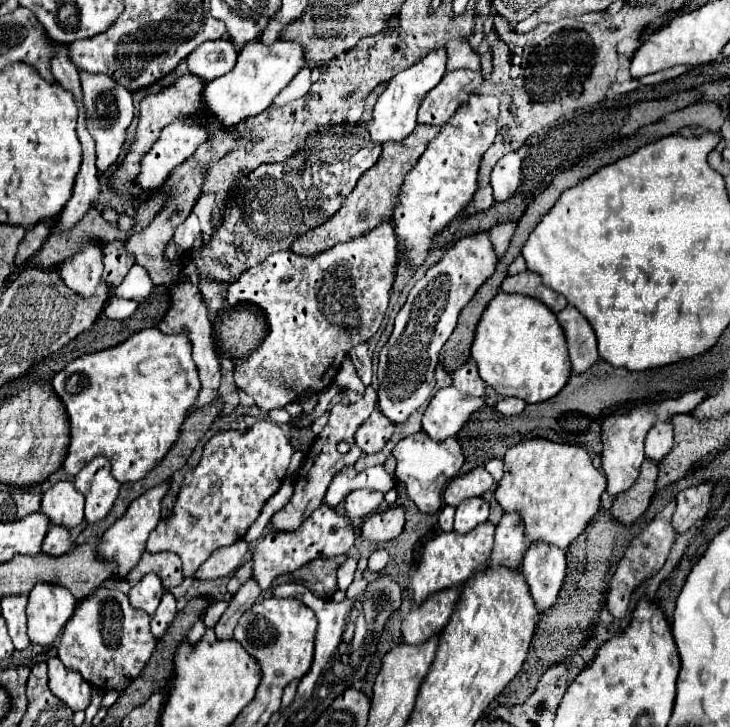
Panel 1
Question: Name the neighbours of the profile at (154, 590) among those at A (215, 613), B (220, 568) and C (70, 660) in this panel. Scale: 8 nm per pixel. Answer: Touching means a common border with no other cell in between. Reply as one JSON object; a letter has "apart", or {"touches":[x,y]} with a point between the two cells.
{"A":"apart","B":"apart","C":{"touches":[136,607]}}

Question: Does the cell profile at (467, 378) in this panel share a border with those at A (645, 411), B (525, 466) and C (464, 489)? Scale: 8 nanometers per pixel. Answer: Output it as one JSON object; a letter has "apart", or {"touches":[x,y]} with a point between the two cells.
{"A":"apart","B":"apart","C":"apart"}

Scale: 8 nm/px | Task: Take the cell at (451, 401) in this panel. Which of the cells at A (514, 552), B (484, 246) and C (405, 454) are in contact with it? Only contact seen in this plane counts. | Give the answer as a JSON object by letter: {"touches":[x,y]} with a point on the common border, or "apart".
{"A":"apart","B":{"touches":[430,399]},"C":{"touches":[434,439]}}

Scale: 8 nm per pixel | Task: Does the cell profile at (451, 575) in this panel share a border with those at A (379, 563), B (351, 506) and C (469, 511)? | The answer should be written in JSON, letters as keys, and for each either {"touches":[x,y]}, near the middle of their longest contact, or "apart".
{"A":"apart","B":"apart","C":{"touches":[470,529]}}

